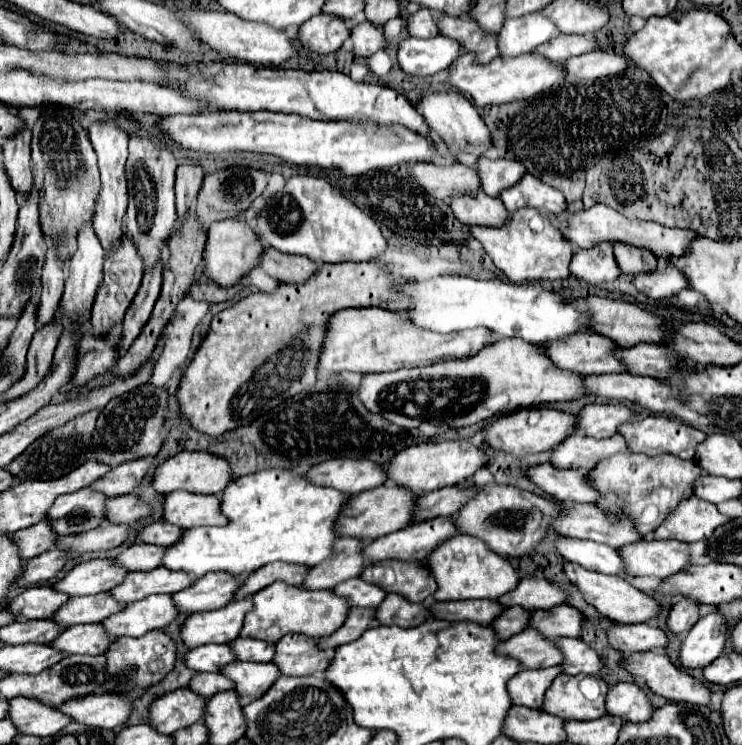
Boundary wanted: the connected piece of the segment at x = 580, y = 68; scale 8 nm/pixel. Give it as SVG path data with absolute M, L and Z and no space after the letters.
M591 51L583 53L579 57L567 59L563 63L563 69L567 77L579 77L579 79L601 79L601 77L613 77L627 69L627 59L615 53L605 51Z

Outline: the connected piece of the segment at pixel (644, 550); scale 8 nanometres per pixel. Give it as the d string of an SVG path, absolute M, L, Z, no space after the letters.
M643 539L641 543L629 543L629 547L621 547L621 559L625 559L625 567L629 567L629 577L655 577L665 579L681 569L685 569L689 561L687 543L681 541L657 541Z

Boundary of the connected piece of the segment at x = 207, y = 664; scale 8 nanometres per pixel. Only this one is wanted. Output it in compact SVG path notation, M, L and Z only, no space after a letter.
M201 645L183 655L185 667L197 673L213 673L219 671L223 665L235 661L233 651L229 645Z

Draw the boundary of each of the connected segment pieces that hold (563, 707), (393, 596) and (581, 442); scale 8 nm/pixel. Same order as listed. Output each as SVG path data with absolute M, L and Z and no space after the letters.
M557 675L553 685L549 687L545 701L543 701L543 711L549 711L549 715L557 715L565 721L577 719L577 721L589 721L589 719L599 719L605 715L605 695L607 695L607 683L603 679L597 679L599 683L599 697L597 699L587 699L581 689L579 681L585 675Z
M389 593L377 607L377 621L381 625L415 627L429 619L429 611L423 603L409 603L397 593Z
M573 433L569 435L569 439L565 439L565 443L561 443L561 447L553 449L549 463L559 469L591 471L601 459L625 451L629 449L621 435L613 435L609 439L595 439Z

